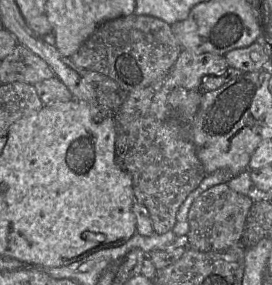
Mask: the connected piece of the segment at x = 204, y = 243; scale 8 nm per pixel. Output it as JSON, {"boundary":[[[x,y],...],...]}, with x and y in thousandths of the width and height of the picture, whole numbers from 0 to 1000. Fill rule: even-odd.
{"boundary":[[[835,642],[790,649],[750,670],[713,702],[695,733],[691,867],[768,884],[827,877],[882,853],[926,716],[923,695],[857,670]]]}

